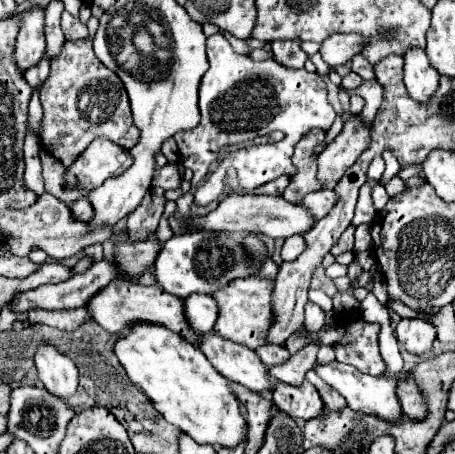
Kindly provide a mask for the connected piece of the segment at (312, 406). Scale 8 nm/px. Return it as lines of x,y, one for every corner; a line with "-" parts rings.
304,382
300,388
292,388
288,384
276,384
274,404
294,420
312,420
324,412
324,402
316,388

